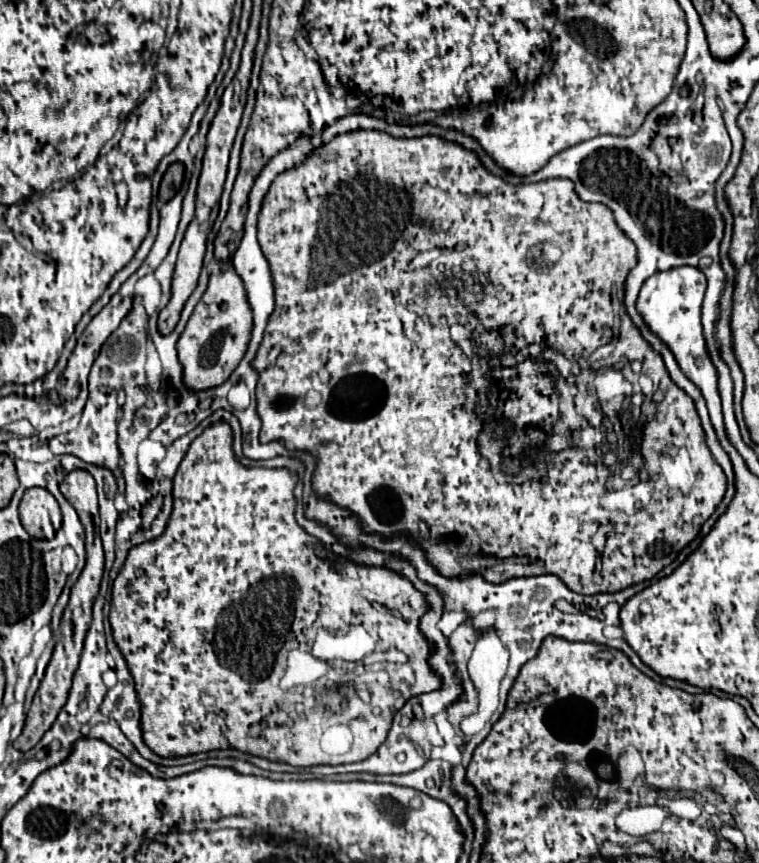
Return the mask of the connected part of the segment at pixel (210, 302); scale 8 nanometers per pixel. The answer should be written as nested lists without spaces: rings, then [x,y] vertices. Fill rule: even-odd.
[[[229,264],[223,266],[217,274],[211,274],[205,296],[199,300],[183,334],[177,340],[177,354],[183,366],[183,382],[189,390],[201,392],[221,386],[241,362],[253,326],[249,302],[245,300],[243,290],[245,288],[241,278]],[[221,302],[227,304],[227,310],[221,310]]]

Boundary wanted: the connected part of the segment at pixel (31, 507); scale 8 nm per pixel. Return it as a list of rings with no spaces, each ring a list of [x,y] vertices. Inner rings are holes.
[[[43,488],[25,492],[19,504],[21,524],[31,538],[49,540],[62,525],[62,514],[57,500]]]

